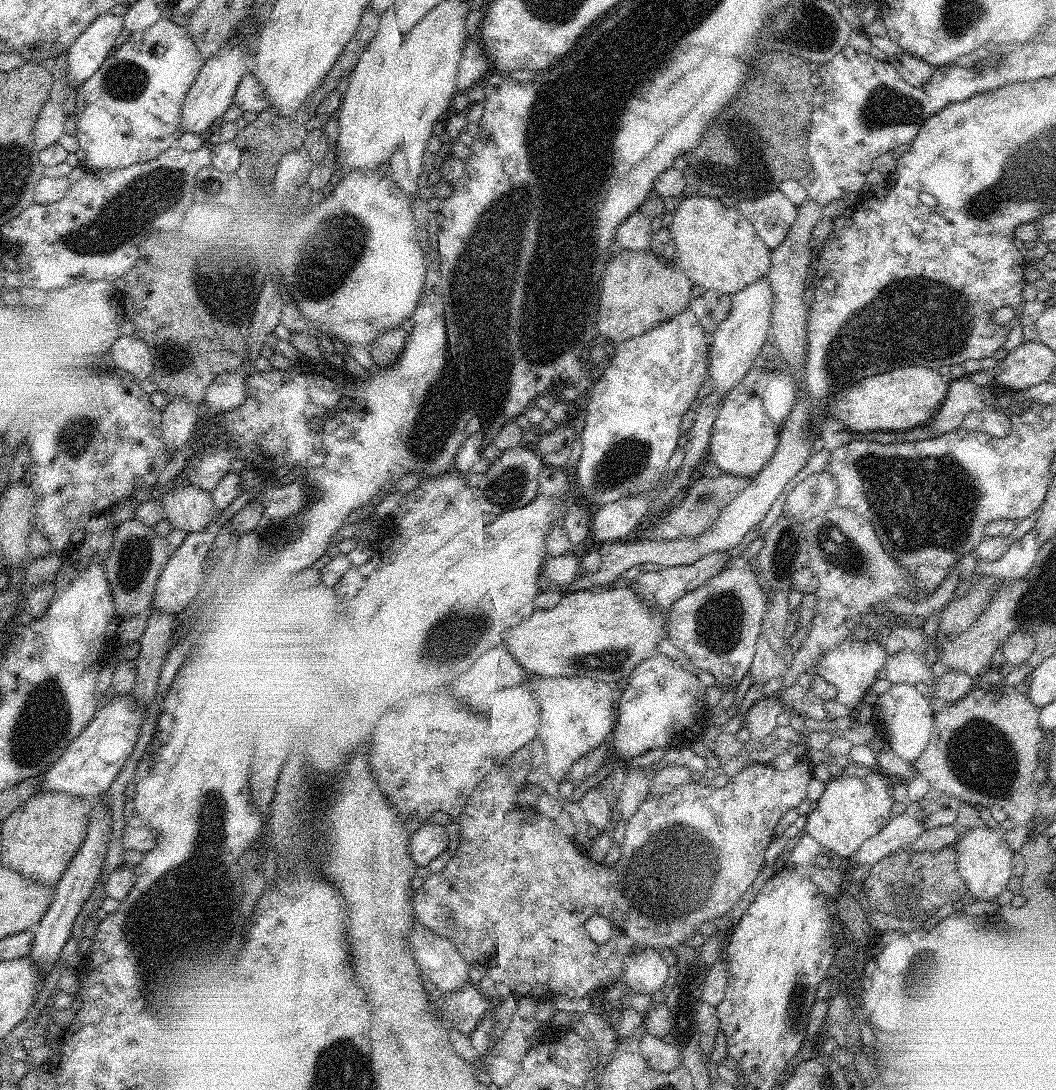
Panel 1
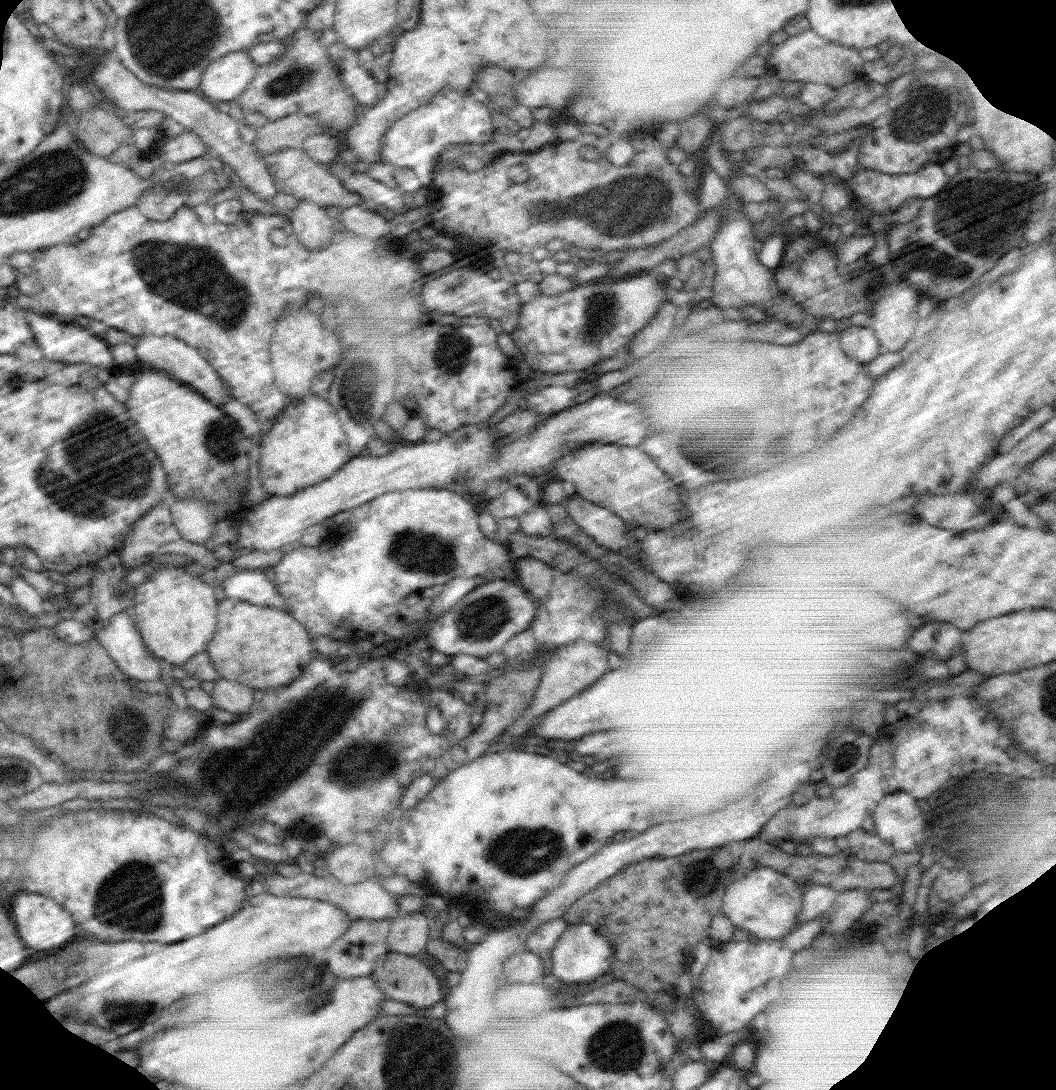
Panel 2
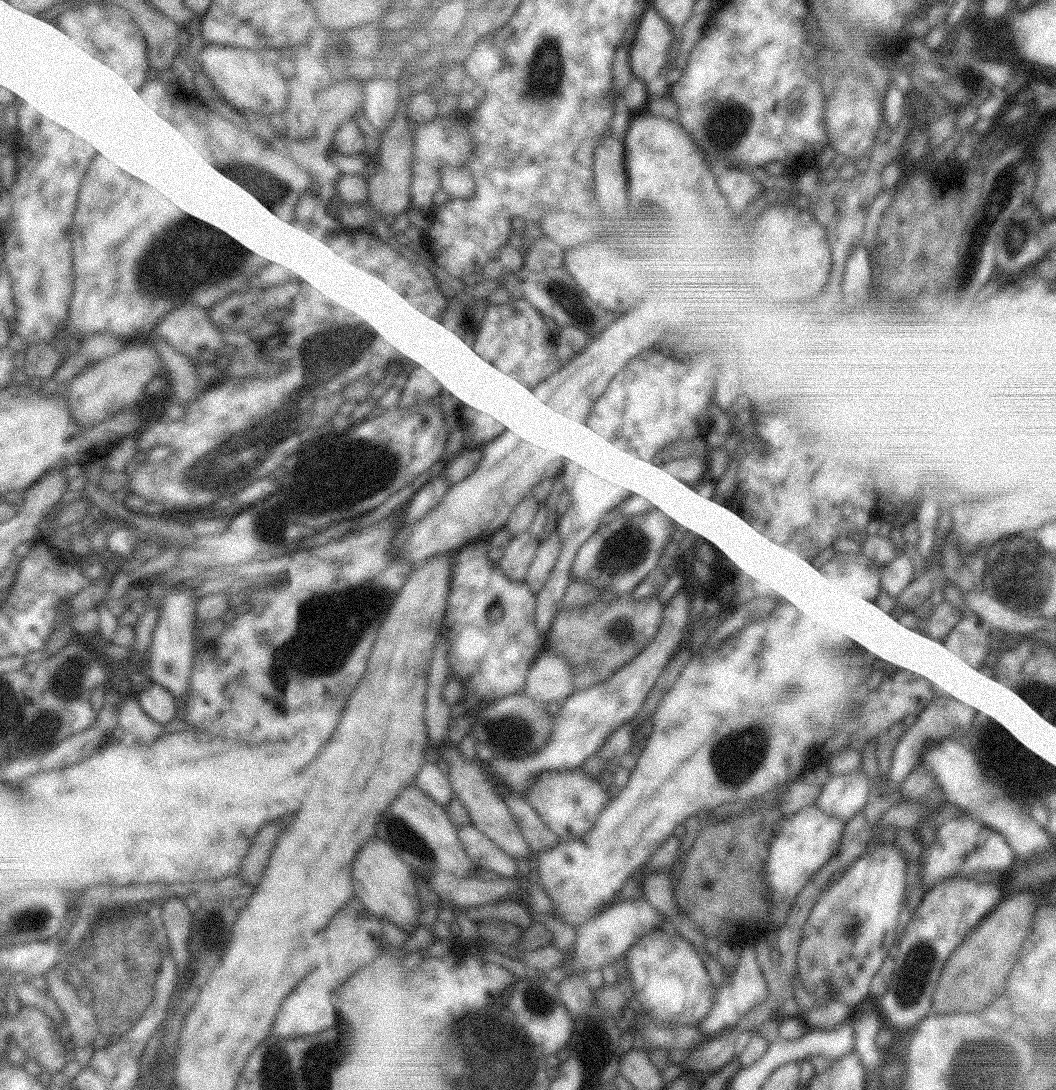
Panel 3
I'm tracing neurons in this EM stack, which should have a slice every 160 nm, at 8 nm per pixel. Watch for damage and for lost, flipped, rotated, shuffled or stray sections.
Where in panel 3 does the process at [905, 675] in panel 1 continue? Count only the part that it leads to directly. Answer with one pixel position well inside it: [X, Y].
[457, 182]

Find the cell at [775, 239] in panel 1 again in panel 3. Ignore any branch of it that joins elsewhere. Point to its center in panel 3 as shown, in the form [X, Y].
[856, 283]

